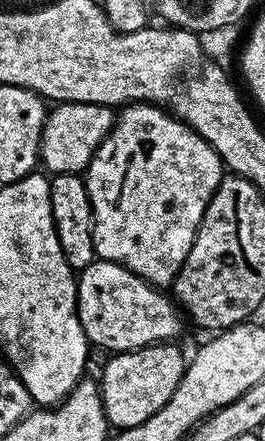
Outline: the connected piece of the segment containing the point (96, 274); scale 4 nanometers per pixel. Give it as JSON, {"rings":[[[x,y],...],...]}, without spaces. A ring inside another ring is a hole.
{"rings":[[[93,260],[79,271],[76,285],[76,312],[89,343],[118,353],[175,339],[180,330],[179,309],[168,296],[158,292],[120,264]]]}

